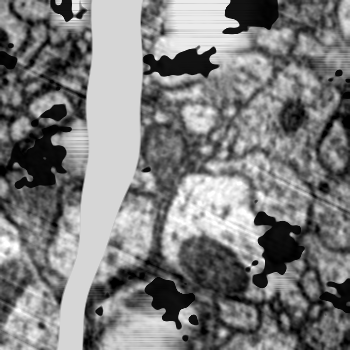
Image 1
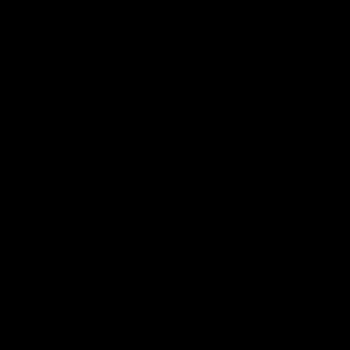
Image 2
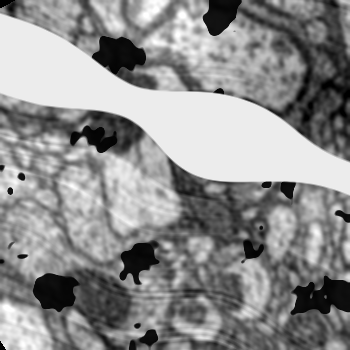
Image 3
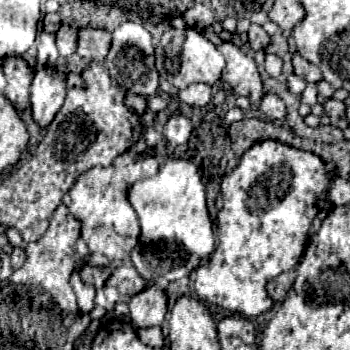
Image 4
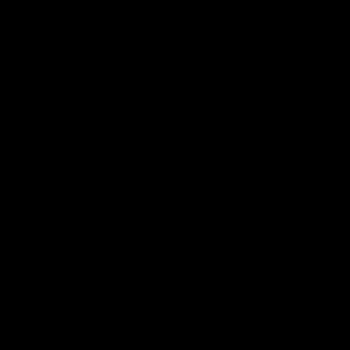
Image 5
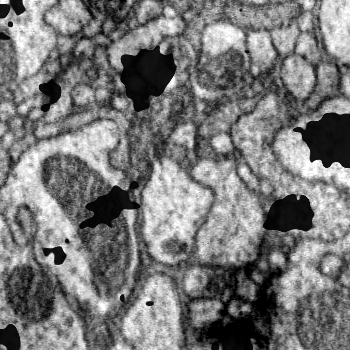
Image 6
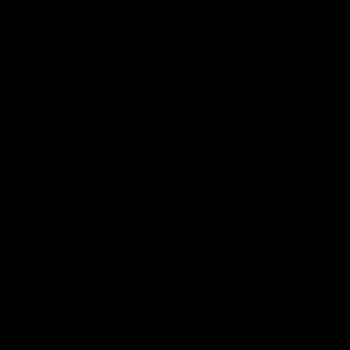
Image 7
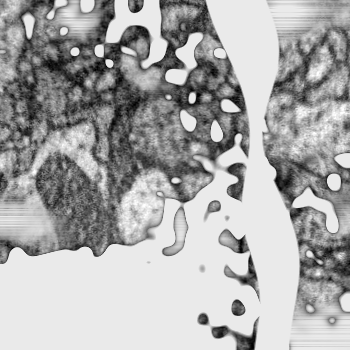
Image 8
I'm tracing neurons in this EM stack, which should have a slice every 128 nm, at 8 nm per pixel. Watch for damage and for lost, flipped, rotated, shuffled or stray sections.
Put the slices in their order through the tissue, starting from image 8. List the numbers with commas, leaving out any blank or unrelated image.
8, 6, 4, 3, 1

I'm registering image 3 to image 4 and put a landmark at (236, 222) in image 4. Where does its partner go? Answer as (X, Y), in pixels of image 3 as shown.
(215, 71)

